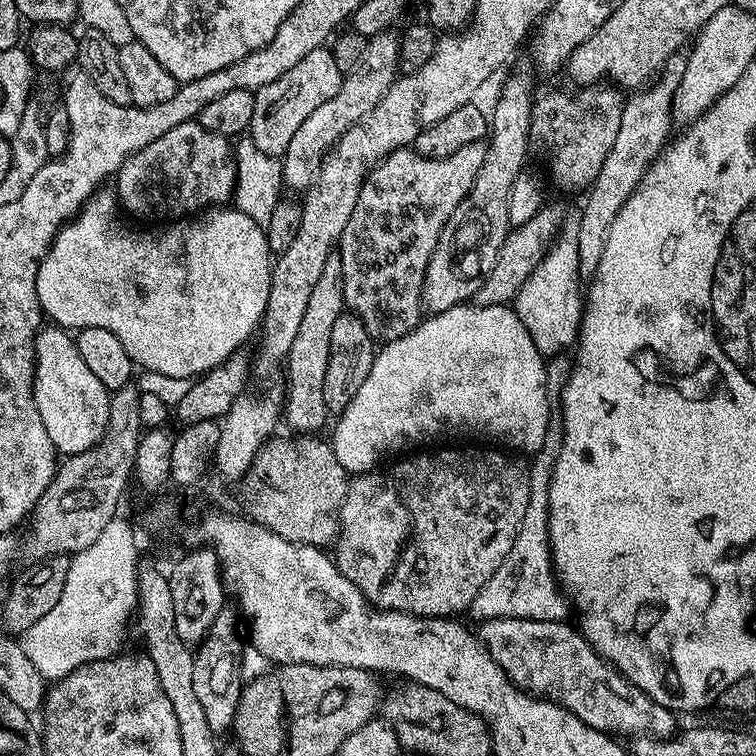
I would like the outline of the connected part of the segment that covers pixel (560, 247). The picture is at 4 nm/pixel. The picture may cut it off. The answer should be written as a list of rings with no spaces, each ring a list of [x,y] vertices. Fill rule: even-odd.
[[[565,223],[542,262],[538,262],[534,274],[530,274],[530,278],[526,278],[518,290],[514,301],[516,316],[522,326],[526,326],[534,346],[538,346],[545,358],[567,353],[577,343],[580,335],[582,296],[576,293],[576,280],[580,271],[578,232],[579,227],[575,223]]]

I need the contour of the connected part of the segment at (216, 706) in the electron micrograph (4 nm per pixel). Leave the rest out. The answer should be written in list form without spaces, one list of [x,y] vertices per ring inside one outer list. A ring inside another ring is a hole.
[[[225,606],[218,614],[218,618],[210,622],[210,630],[206,630],[206,634],[194,648],[194,695],[198,698],[198,703],[202,705],[202,711],[206,714],[206,723],[214,734],[221,734],[220,732],[224,731],[227,733],[231,729],[236,707],[240,701],[242,681],[245,679],[242,667],[242,643],[240,644],[242,628],[241,625],[240,628],[236,625],[236,616],[238,620],[238,612],[235,607]]]

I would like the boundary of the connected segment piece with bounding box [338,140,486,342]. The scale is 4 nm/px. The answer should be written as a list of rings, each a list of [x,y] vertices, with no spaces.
[[[484,140],[462,146],[462,150],[450,154],[450,158],[422,158],[415,147],[409,146],[394,150],[368,172],[354,202],[350,222],[346,222],[344,233],[340,235],[338,255],[347,311],[364,323],[373,341],[397,340],[407,332],[413,332],[420,323],[426,266],[450,214],[454,214],[458,202],[466,198],[470,186],[474,186],[474,178],[478,178],[478,170],[482,170],[485,158]]]

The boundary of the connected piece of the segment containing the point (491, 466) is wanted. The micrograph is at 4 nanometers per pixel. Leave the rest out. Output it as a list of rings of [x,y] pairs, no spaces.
[[[492,446],[484,447],[488,448],[440,448],[437,452],[420,452],[417,456],[405,455],[400,458],[405,458],[405,460],[398,461],[393,468],[388,468],[385,472],[380,472],[381,470],[362,472],[349,479],[346,498],[342,502],[340,511],[340,535],[336,537],[334,559],[336,569],[346,578],[350,578],[350,582],[354,582],[354,586],[358,586],[358,590],[373,609],[410,612],[414,616],[438,616],[441,618],[452,618],[460,614],[456,612],[467,613],[479,591],[486,586],[486,582],[498,570],[498,566],[502,565],[503,558],[509,554],[514,538],[518,535],[518,528],[522,524],[527,502],[530,500],[529,469],[524,464],[520,465],[515,460],[517,457],[507,451],[497,450]]]

